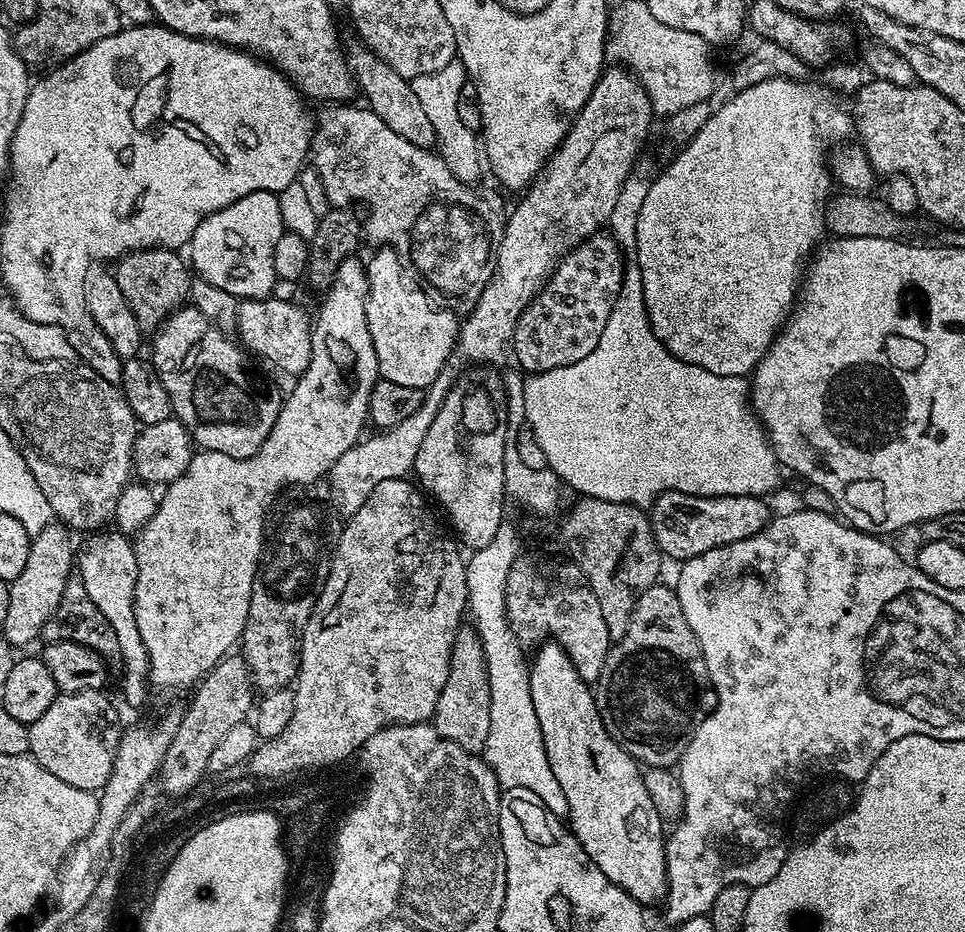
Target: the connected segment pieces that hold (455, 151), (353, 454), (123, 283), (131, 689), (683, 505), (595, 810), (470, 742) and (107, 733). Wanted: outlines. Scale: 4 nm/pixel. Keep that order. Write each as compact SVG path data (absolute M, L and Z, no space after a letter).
M454 59L446 66L442 66L442 70L434 74L422 74L410 83L414 95L418 97L418 102L426 113L426 118L430 118L430 126L434 126L438 152L443 156L450 174L454 174L454 178L458 178L464 184L477 183L482 170L484 171L480 142L477 133L462 126L462 121L458 118L458 94L466 83L463 64L459 59Z
M452 366L443 368L438 378L434 378L432 385L424 389L422 406L418 406L418 410L414 410L410 418L398 422L398 426L376 434L380 436L372 436L369 440L361 439L350 450L346 450L346 454L342 454L338 462L334 462L332 471L326 477L326 484L332 487L334 495L344 496L340 500L341 517L347 518L354 515L362 506L362 502L366 502L366 498L370 498L370 494L376 491L378 482L399 480L413 471L418 448L422 445L422 440L426 438L427 431L434 422L434 418L437 417L443 400L457 379L458 373L452 369Z
M144 248L141 252L129 252L115 261L114 275L118 290L126 294L126 302L130 302L134 318L138 318L141 333L155 333L189 299L193 277L185 257L183 260L180 255L179 251L170 248Z
M102 530L91 533L84 538L84 542L79 543L76 552L76 572L83 580L86 586L87 596L100 610L107 621L110 622L111 629L114 630L119 646L119 659L122 658L124 664L122 670L124 672L124 680L122 682L122 694L125 702L132 708L140 708L143 706L148 692L150 693L149 676L149 652L146 650L145 642L142 640L137 628L137 619L134 618L133 596L136 593L137 584L137 554L133 541L123 532L119 530Z
M663 492L650 505L652 533L661 553L675 562L683 562L698 554L706 554L706 550L714 550L722 546L730 546L730 542L742 542L742 538L750 538L758 534L768 524L767 499L760 496L695 496L681 492Z
M545 642L535 649L536 657L531 657L530 698L534 698L534 714L538 714L538 726L542 726L542 738L546 746L546 758L562 794L568 803L567 823L576 841L586 850L586 854L623 892L628 892L641 906L649 906L663 901L668 891L668 867L666 866L666 824L661 820L650 794L646 794L644 774L641 765L606 730L596 708L596 697L589 681L581 678L578 670L570 662L561 644Z
M461 627L450 654L450 674L438 698L434 727L442 738L462 746L467 752L483 753L490 734L490 682L480 639L471 627Z
M100 690L66 692L50 702L46 714L28 725L28 752L54 778L62 778L78 790L99 793L112 773L112 759L120 745L122 723L116 708Z

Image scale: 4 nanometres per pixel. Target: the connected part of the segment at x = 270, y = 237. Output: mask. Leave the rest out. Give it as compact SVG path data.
M275 192L246 194L246 198L238 198L238 202L210 214L201 220L198 230L194 230L190 241L190 249L192 248L190 264L195 275L226 290L226 294L234 294L241 301L267 297L273 291L271 288L277 287L278 284L274 270L274 242L278 242L278 238L286 230L284 216L286 216L285 209L280 208L279 198Z

